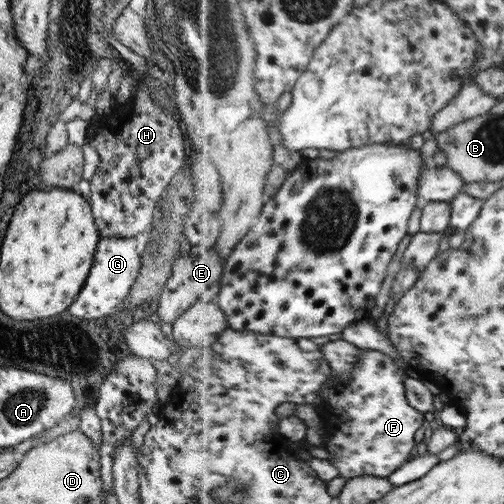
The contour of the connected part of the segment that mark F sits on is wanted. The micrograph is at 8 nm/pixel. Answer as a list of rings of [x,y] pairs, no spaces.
[[[366,350],[354,364],[348,381],[337,376],[333,371],[319,394],[341,420],[339,426],[333,426],[333,434],[322,447],[330,453],[329,461],[343,478],[388,478],[411,458],[417,444],[415,436],[421,426],[427,426],[424,412],[416,409],[408,398],[404,381],[407,374],[387,353]]]

